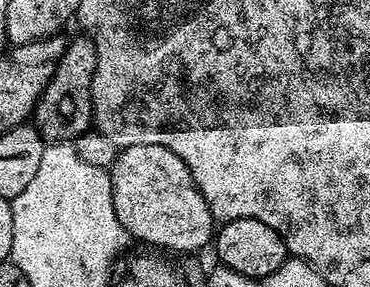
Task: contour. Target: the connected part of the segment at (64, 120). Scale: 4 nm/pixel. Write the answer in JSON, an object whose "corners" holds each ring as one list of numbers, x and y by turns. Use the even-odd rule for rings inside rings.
{"corners":[[79,36,67,43,52,79,40,93,34,111,34,125,45,143,72,142,86,133,92,121,92,77,96,67,96,49,91,38]]}

